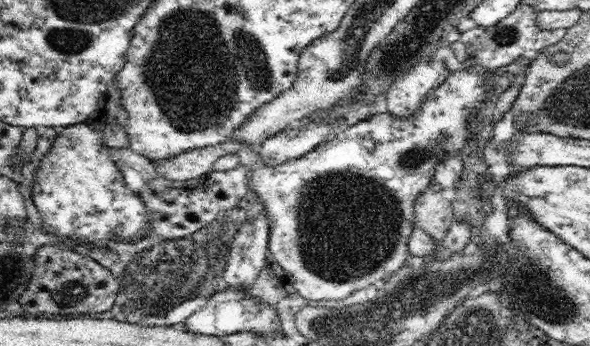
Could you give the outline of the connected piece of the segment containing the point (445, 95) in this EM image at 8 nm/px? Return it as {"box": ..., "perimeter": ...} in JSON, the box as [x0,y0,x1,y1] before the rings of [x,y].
{"box":[153,67,489,300],"perimeter":[[[468,67],[468,69],[459,68],[457,71],[448,72],[440,82],[440,85],[422,101],[422,105],[418,107],[418,111],[414,111],[412,117],[406,117],[406,119],[398,119],[393,115],[390,115],[387,111],[385,113],[372,112],[372,116],[364,120],[360,120],[352,126],[346,127],[336,135],[335,139],[328,142],[322,147],[316,147],[312,152],[302,155],[300,158],[292,158],[285,163],[276,166],[266,166],[262,158],[258,156],[259,146],[248,146],[246,143],[237,143],[231,138],[223,141],[221,144],[206,147],[204,149],[188,149],[186,153],[180,153],[178,157],[172,157],[172,159],[166,159],[166,161],[153,161],[155,170],[157,173],[169,180],[182,181],[187,179],[194,179],[200,177],[202,174],[206,175],[212,169],[212,162],[214,157],[219,155],[226,155],[228,153],[236,153],[240,157],[240,164],[246,166],[250,170],[248,175],[248,188],[254,191],[261,199],[268,214],[268,220],[270,220],[270,237],[268,239],[268,249],[273,253],[275,260],[278,261],[286,277],[292,282],[294,289],[298,291],[298,294],[306,300],[345,300],[356,293],[356,291],[364,290],[365,287],[375,285],[379,287],[384,283],[390,274],[397,272],[404,264],[406,259],[409,258],[410,253],[408,251],[407,241],[410,237],[412,228],[415,226],[415,205],[414,201],[417,197],[425,191],[430,185],[430,179],[434,176],[435,167],[438,163],[442,163],[442,160],[448,155],[459,155],[463,149],[463,145],[467,140],[467,126],[468,119],[472,115],[474,109],[479,109],[480,105],[484,103],[486,99],[487,91],[489,89],[485,85],[485,72],[489,73],[486,69],[479,67]]]}

